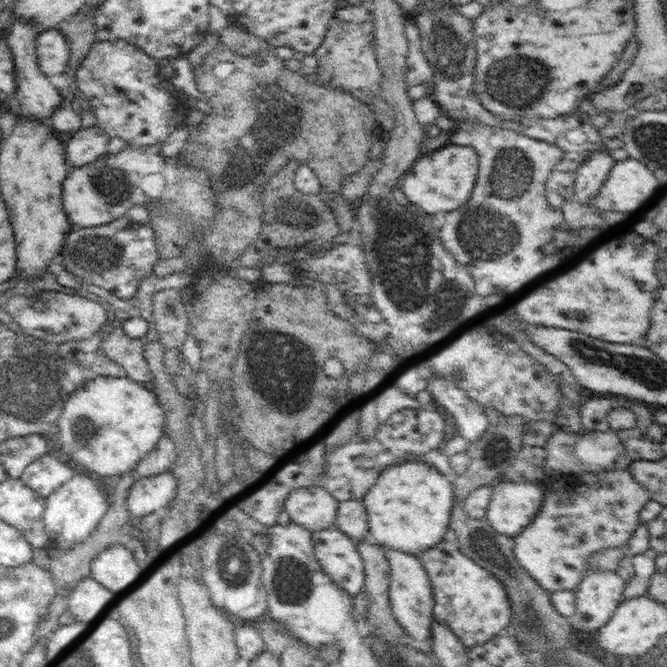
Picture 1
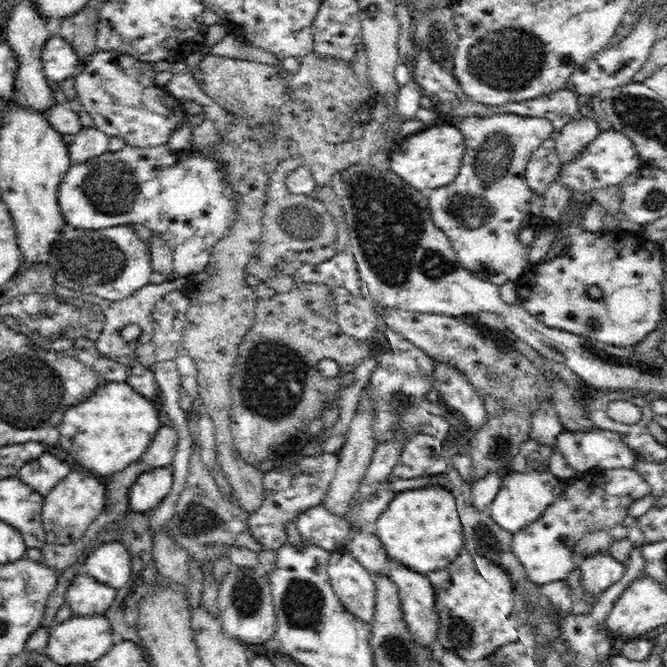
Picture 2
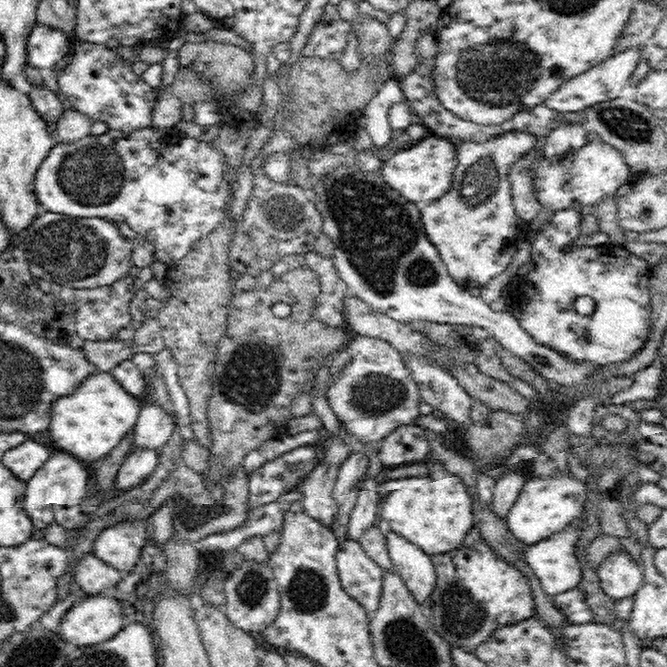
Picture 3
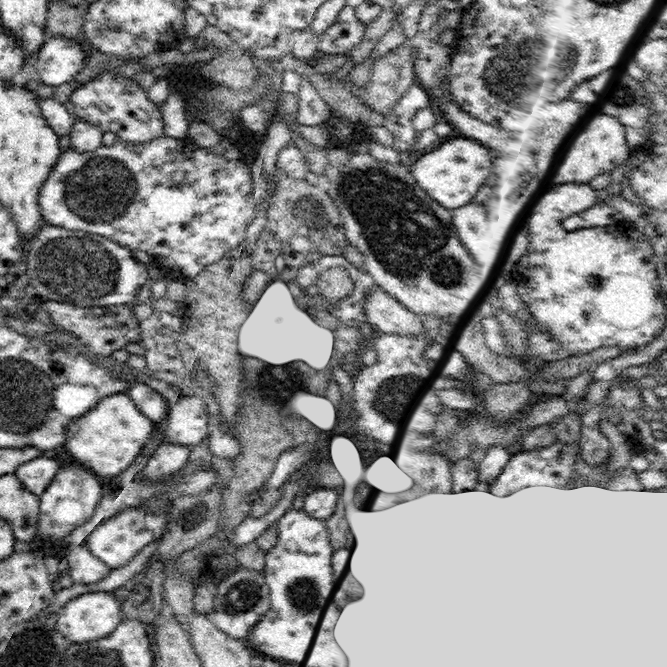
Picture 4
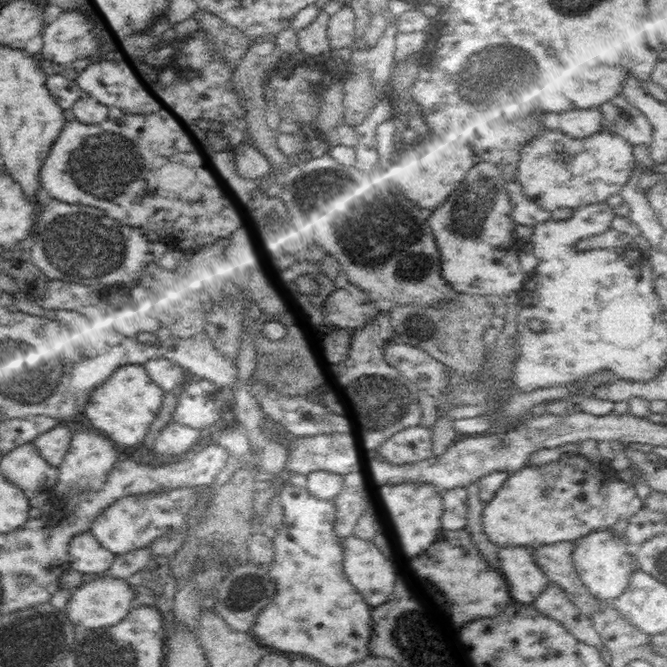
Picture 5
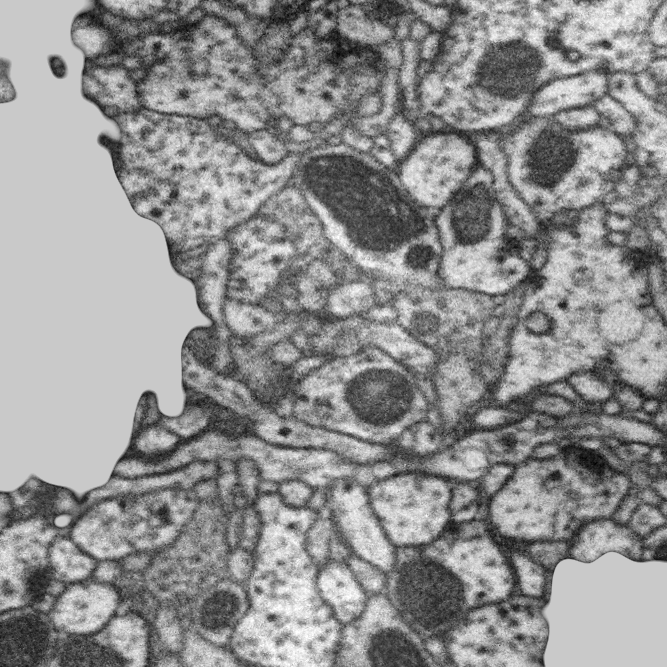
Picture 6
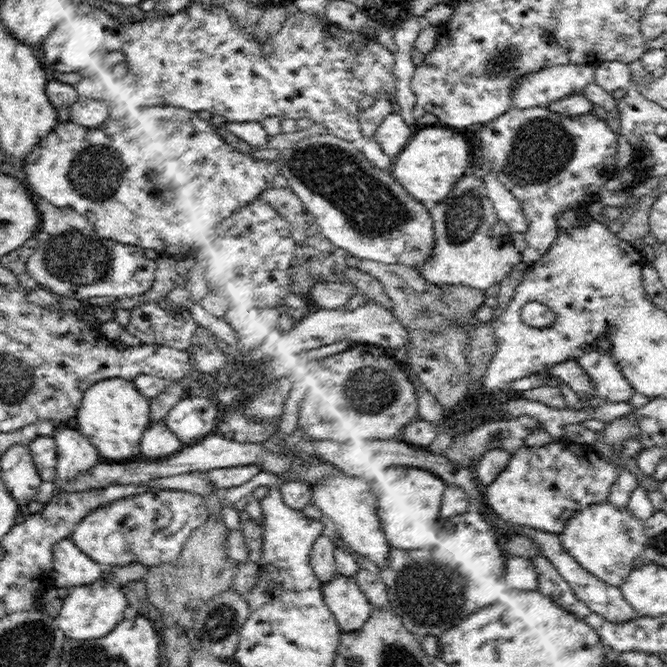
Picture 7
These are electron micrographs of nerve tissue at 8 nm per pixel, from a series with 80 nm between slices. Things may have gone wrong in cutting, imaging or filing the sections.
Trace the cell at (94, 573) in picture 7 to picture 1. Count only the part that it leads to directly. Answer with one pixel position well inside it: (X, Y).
(90, 602)

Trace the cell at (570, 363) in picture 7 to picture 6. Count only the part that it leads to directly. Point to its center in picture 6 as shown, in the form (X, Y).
(596, 392)

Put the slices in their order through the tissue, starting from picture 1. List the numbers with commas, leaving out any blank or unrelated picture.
1, 2, 3, 4, 5, 6, 7

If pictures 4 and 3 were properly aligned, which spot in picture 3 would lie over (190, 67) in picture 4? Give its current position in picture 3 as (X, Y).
(179, 51)

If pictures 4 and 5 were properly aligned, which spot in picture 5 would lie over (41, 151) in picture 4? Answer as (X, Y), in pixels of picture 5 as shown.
(49, 130)

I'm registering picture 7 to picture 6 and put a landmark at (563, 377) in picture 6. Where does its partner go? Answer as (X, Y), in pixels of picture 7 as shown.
(558, 370)

